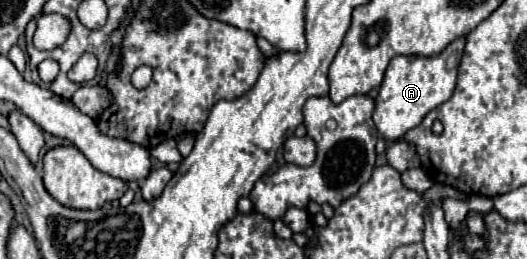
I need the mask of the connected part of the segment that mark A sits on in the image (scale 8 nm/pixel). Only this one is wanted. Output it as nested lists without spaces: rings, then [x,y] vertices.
[[[457,39],[437,57],[397,55],[395,59],[391,59],[387,73],[383,77],[383,83],[379,87],[379,93],[375,99],[375,111],[373,111],[375,127],[383,139],[397,141],[409,129],[417,127],[431,109],[443,105],[453,95],[463,47],[465,47],[465,39]]]

